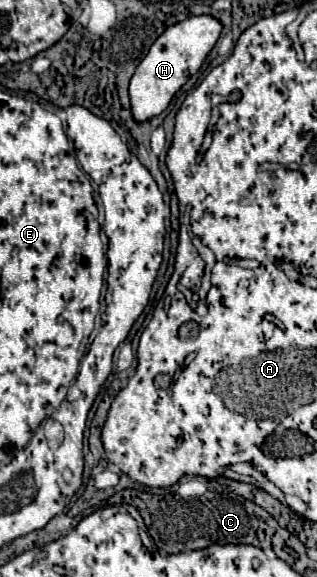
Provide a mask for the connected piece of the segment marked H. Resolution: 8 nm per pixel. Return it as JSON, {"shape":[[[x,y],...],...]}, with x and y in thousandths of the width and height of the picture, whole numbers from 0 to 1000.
{"shape":[[[599,28],[524,49],[524,55],[473,80],[473,90],[435,111],[410,139],[410,184],[429,211],[448,215],[511,198],[530,187],[549,163],[587,146],[587,139],[606,128],[631,121],[656,90],[675,83],[694,55],[700,55],[700,42],[669,28]]]}

